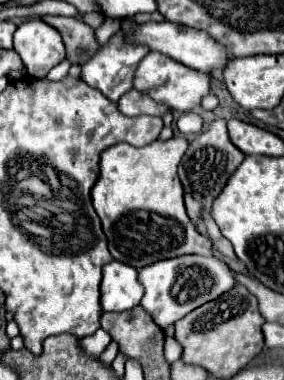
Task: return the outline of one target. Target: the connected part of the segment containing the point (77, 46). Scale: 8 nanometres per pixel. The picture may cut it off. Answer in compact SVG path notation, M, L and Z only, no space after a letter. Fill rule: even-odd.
M42 16L42 20L50 26L54 26L66 44L68 50L68 58L72 60L72 64L84 64L88 62L88 58L92 58L96 54L96 50L100 48L96 38L94 38L94 30L84 24L78 18L66 18L66 16Z

